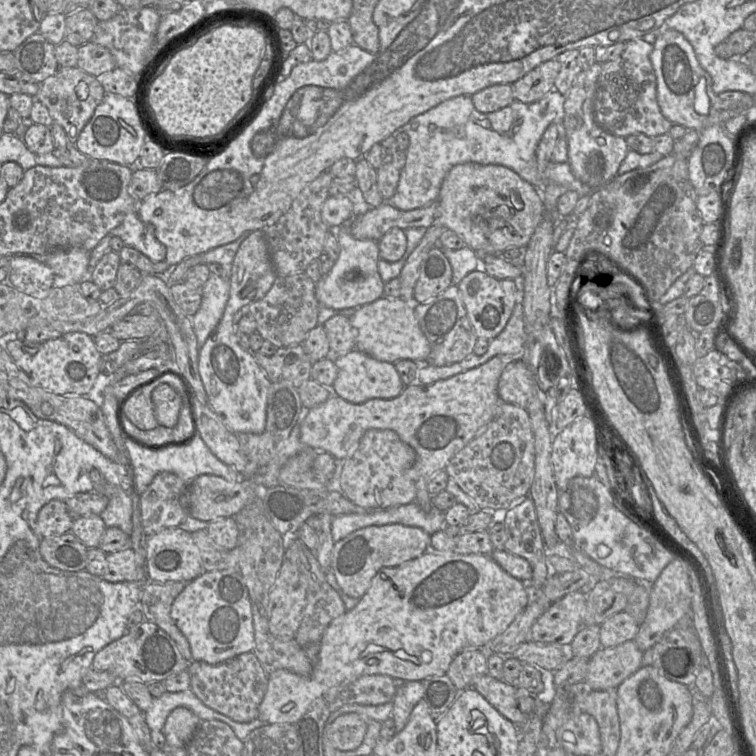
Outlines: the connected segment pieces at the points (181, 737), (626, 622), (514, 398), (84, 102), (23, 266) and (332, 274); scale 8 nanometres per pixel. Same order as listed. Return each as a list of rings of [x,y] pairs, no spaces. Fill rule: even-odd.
[[[177,707],[166,718],[161,732],[171,748],[185,746],[192,739],[200,719],[188,708]]]
[[[619,612],[600,625],[601,648],[611,648],[634,640],[640,624],[628,613]]]
[[[513,358],[500,376],[497,392],[503,402],[526,409],[532,396],[538,393],[538,382],[522,358]]]
[[[78,67],[59,68],[58,71],[40,83],[34,100],[41,102],[49,111],[53,123],[59,124],[65,131],[69,143],[75,144],[85,125],[94,114],[96,107],[102,102],[106,92],[97,77],[88,74]]]
[[[29,255],[10,256],[8,280],[18,291],[45,299],[53,288],[55,274],[44,261]]]
[[[348,224],[336,229],[340,253],[327,275],[316,282],[315,294],[321,307],[337,311],[358,308],[384,296],[384,282],[378,270],[380,252],[377,241],[359,240],[353,237]]]

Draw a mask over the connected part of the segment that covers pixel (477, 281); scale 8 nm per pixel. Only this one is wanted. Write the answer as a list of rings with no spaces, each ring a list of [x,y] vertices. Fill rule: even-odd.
[[[483,269],[468,273],[457,284],[469,321],[478,338],[492,340],[505,328],[517,301],[521,301],[519,280],[496,279]]]

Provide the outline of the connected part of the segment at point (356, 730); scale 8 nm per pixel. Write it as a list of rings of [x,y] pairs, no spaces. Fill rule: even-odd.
[[[355,713],[343,714],[331,724],[326,722],[324,732],[332,745],[341,751],[358,748],[365,737],[367,723],[362,716]]]

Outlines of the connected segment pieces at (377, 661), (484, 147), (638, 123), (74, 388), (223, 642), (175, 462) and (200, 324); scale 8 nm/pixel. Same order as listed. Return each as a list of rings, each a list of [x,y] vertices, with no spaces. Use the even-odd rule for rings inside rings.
[[[429,549],[401,565],[384,567],[373,577],[357,605],[328,625],[309,677],[286,670],[278,670],[268,676],[266,691],[258,708],[258,719],[267,724],[295,724],[312,703],[330,688],[364,675],[387,675],[405,681],[445,675],[456,655],[466,650],[484,650],[484,646],[503,633],[531,599],[529,585],[504,571],[490,555]]]
[[[554,89],[533,103],[515,100],[498,111],[481,113],[475,108],[471,96],[460,95],[413,117],[396,131],[405,132],[410,143],[406,163],[400,170],[400,179],[389,203],[409,211],[436,202],[447,173],[454,166],[469,162],[505,166],[537,189],[545,188],[548,182],[555,182],[575,191],[579,197],[591,196],[594,189],[578,180],[568,163],[551,161],[545,169],[537,163],[536,149],[543,133],[555,117],[558,117],[559,123],[563,121],[565,98]]]
[[[654,38],[627,41],[624,52],[614,60],[602,64],[596,83],[593,110],[596,122],[609,133],[624,137],[643,133],[649,137],[667,134],[673,125],[661,113],[657,103],[656,76],[650,62]]]
[[[84,332],[68,333],[38,344],[15,340],[3,348],[34,385],[57,395],[84,397],[91,391],[101,372],[102,355],[96,348],[94,338]]]
[[[238,569],[203,571],[175,598],[170,616],[187,639],[192,660],[218,664],[255,648],[249,592]]]
[[[197,433],[187,442],[173,443],[161,448],[150,450],[126,440],[126,450],[129,456],[130,472],[133,476],[133,486],[137,494],[142,494],[161,472],[176,474],[185,482],[191,482],[200,475],[216,475],[227,481],[237,482],[242,476],[231,466],[220,461],[206,446]]]
[[[211,274],[202,286],[202,303],[197,313],[191,317],[193,331],[199,348],[218,326],[230,295],[229,280]]]

